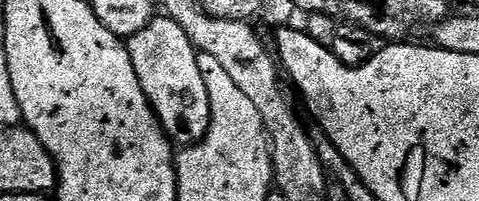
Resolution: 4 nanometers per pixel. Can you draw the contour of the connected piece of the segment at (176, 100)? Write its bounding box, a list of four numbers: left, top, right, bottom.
[126,16,210,147]

